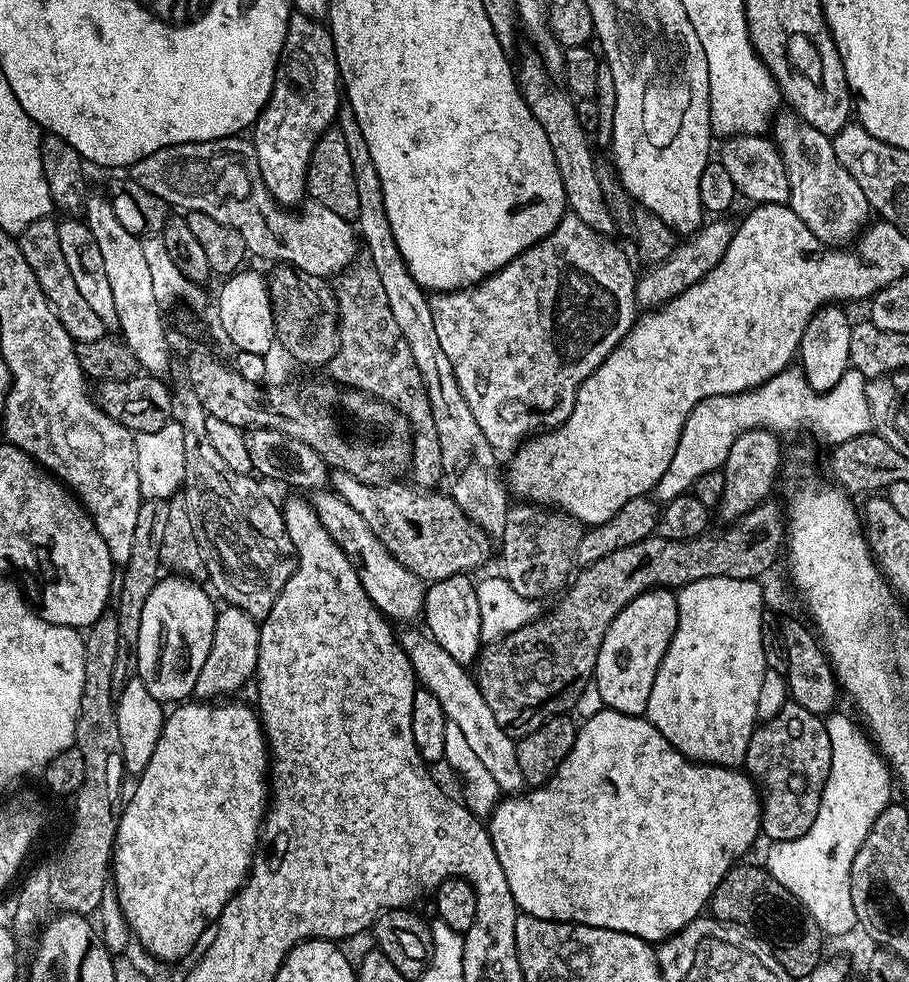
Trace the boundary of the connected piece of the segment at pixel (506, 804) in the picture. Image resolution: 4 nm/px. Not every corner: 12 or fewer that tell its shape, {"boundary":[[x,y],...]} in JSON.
{"boundary":[[604,708],[486,827],[523,915],[681,932],[747,771]]}

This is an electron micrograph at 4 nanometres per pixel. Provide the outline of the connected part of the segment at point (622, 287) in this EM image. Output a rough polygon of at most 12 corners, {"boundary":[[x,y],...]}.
{"boundary":[[565,214],[434,334],[492,448],[557,428],[638,316]]}

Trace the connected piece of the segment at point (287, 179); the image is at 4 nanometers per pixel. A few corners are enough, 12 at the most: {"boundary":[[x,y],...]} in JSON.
{"boundary":[[293,11],[250,129],[262,182],[305,199],[342,107],[332,33]]}

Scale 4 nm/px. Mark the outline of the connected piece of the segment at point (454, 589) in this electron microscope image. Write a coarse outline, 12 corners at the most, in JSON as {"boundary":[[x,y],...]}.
{"boundary":[[466,574],[425,589],[425,629],[465,668],[484,641]]}

